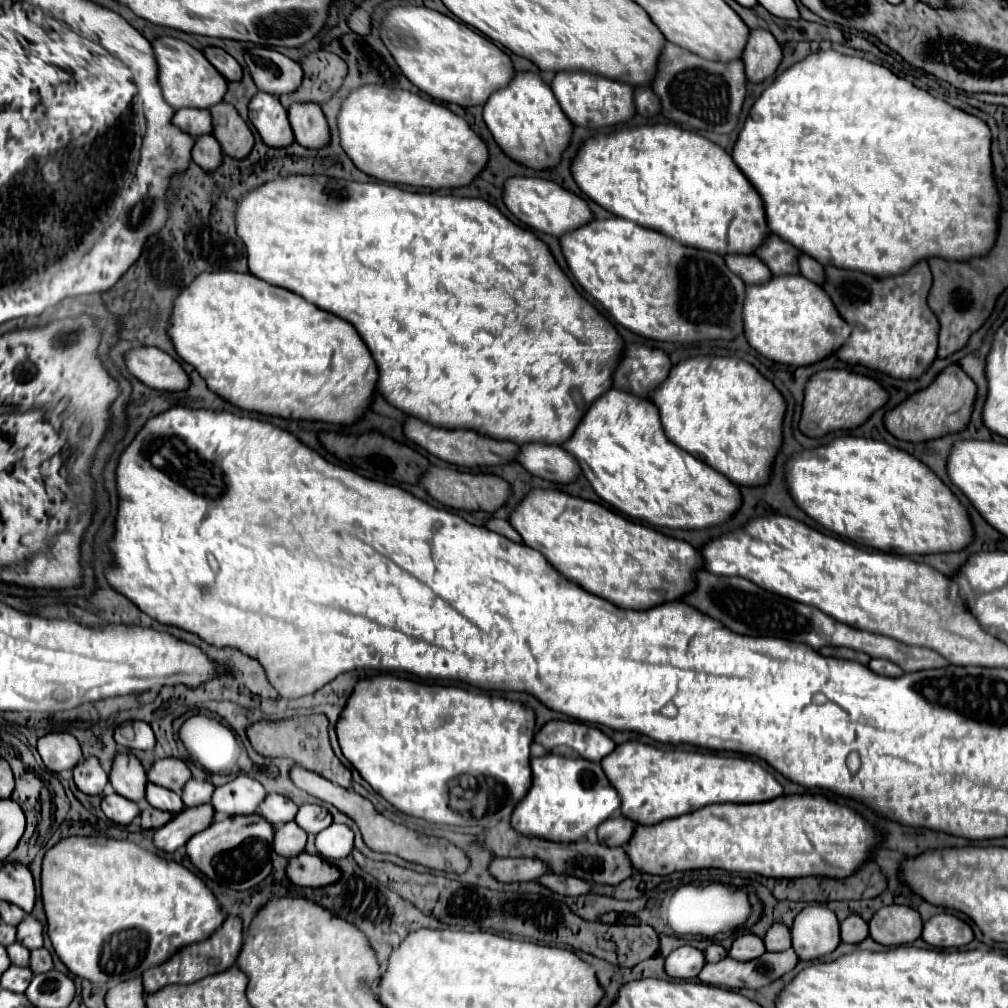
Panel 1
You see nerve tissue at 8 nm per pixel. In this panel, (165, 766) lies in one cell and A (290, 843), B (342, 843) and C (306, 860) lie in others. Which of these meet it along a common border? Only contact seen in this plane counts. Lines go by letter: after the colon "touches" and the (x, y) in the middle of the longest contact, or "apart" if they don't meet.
A: apart
B: apart
C: apart

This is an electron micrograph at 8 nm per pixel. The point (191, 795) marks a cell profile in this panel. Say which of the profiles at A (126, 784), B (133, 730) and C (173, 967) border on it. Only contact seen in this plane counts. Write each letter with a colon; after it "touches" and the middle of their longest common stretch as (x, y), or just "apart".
A: apart
B: apart
C: apart

